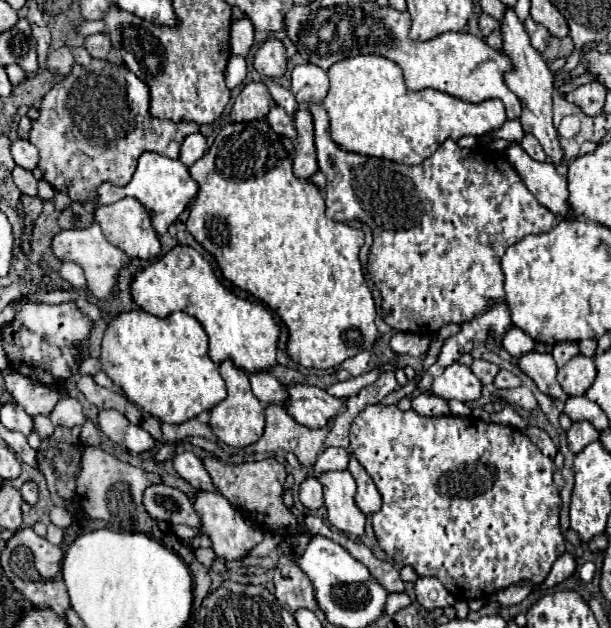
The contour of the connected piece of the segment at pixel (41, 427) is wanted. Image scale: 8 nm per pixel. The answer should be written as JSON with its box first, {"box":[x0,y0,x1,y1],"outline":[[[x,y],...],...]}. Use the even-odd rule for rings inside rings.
{"box":[34,416,54,438],"outline":[[[34,416],[34,430],[38,432],[40,438],[48,438],[54,432],[54,424],[48,420],[48,416]]]}

